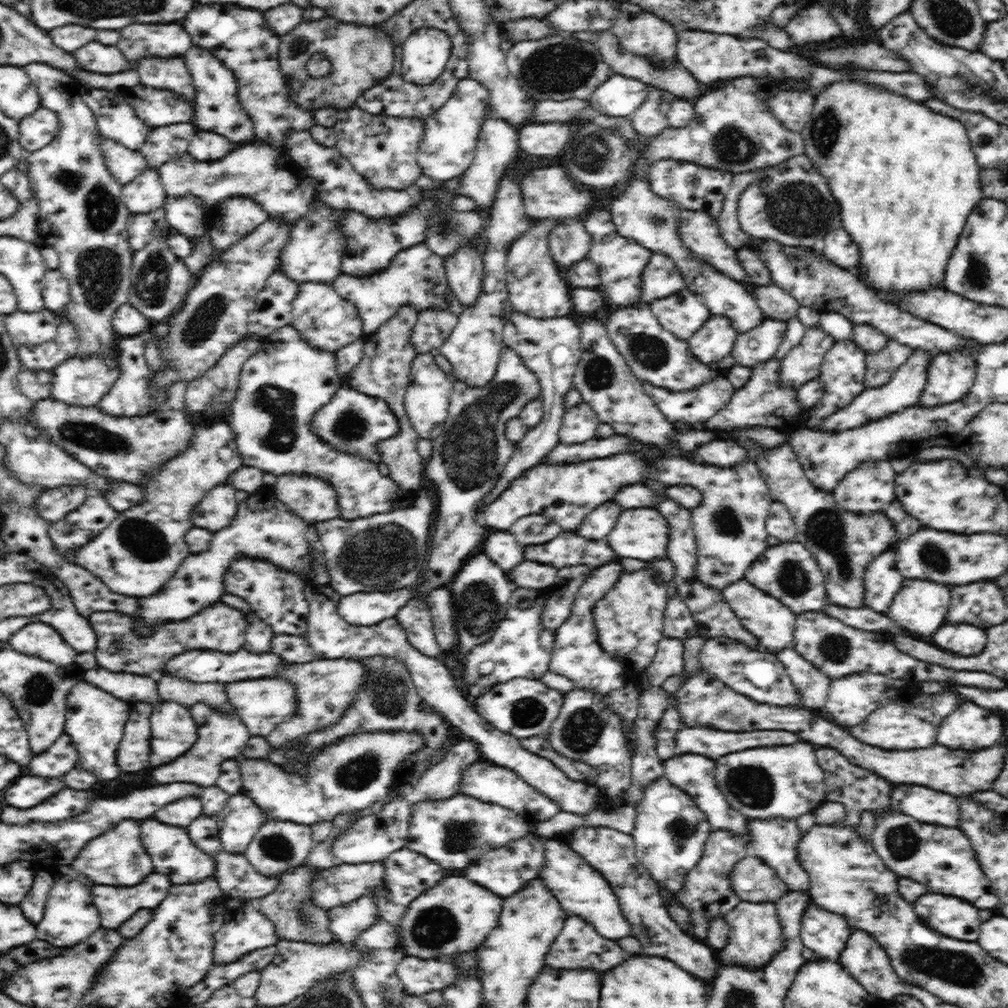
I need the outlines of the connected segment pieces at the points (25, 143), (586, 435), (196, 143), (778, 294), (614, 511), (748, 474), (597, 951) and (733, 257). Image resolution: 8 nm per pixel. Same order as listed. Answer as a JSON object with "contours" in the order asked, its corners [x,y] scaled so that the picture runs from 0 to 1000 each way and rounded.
{"contours":[[[[38,107],[19,122],[20,143],[26,151],[36,151],[57,136],[58,118],[52,109]]],[[[577,400],[572,404],[563,406],[561,409],[558,421],[556,421],[556,439],[575,440],[589,436],[594,420],[591,408],[583,400]]],[[[196,129],[188,139],[186,151],[197,160],[213,160],[222,157],[236,146],[219,133],[209,129]]],[[[751,283],[746,288],[748,296],[760,316],[782,319],[789,314],[792,299],[784,294],[783,289],[766,283]]],[[[609,497],[599,498],[583,510],[573,524],[573,530],[579,530],[579,534],[602,534],[613,517],[615,508],[615,502]]],[[[749,423],[744,426],[725,426],[716,429],[718,435],[726,433],[726,438],[741,446],[740,458],[726,464],[712,464],[712,462],[698,462],[698,460],[683,460],[683,472],[687,476],[677,476],[677,456],[665,454],[653,466],[653,476],[661,478],[662,482],[683,481],[694,487],[696,498],[686,506],[686,520],[691,541],[692,559],[690,561],[691,573],[705,584],[714,587],[723,580],[738,574],[738,569],[749,560],[756,550],[763,544],[763,531],[759,526],[763,504],[768,497],[764,494],[760,477],[755,473],[751,464],[751,455],[756,447],[763,447],[767,443],[783,438],[783,431],[764,425],[763,423]]],[[[563,909],[556,927],[550,932],[541,948],[541,958],[554,962],[571,962],[573,960],[605,962],[623,950],[625,950],[623,944],[619,944],[608,933],[603,933],[591,926],[587,917],[573,909]]],[[[701,209],[674,210],[674,232],[679,244],[687,252],[698,257],[715,271],[735,281],[741,281],[741,269],[737,267],[732,248],[728,248],[714,235],[710,216]]]]}

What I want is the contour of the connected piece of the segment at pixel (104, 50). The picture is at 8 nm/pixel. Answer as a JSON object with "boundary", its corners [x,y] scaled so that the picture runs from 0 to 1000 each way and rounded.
{"boundary":[[[92,41],[79,50],[75,50],[73,54],[79,65],[99,73],[114,73],[119,71],[123,65],[127,65],[127,62],[121,60],[121,52],[109,44]]]}

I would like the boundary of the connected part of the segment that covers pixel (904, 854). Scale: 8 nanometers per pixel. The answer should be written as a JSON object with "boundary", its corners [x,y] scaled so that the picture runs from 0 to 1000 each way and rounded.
{"boundary":[[[885,803],[877,805],[869,813],[864,834],[881,862],[919,879],[921,885],[946,887],[966,899],[972,899],[972,903],[984,903],[990,899],[990,889],[984,875],[972,863],[963,835],[949,819],[914,816],[903,809]]]}

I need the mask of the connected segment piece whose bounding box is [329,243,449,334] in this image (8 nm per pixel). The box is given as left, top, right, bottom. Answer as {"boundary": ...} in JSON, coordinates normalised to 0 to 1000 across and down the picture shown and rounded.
{"boundary":[[[421,241],[408,244],[393,252],[383,267],[367,275],[351,275],[349,272],[337,271],[326,282],[340,296],[347,299],[355,309],[360,319],[362,331],[373,330],[383,319],[392,314],[400,303],[410,306],[443,306],[440,292],[444,281],[440,270],[440,255],[429,250]]]}

